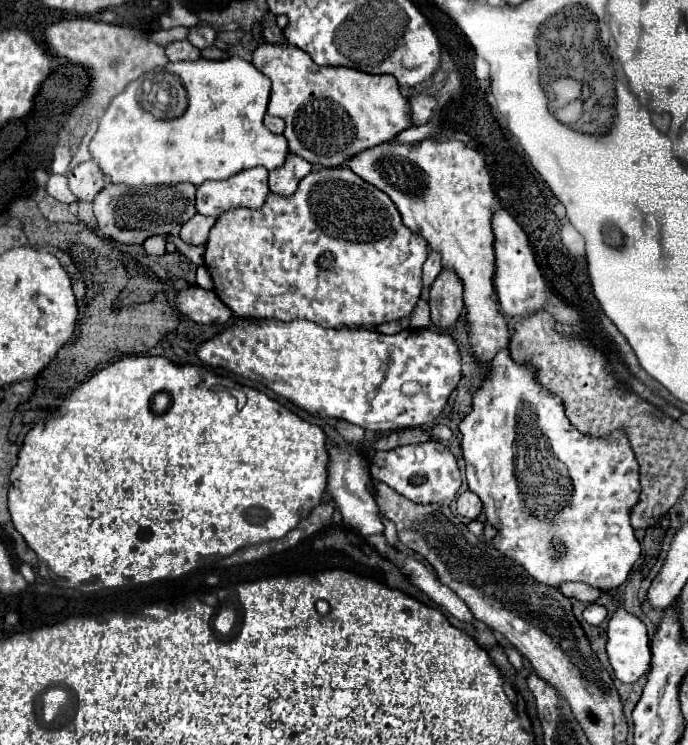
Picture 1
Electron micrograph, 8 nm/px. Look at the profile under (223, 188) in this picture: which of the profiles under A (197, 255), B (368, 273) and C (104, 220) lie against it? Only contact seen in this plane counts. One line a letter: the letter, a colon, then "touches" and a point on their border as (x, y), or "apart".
A: apart
B: touches (245, 206)
C: touches (194, 200)

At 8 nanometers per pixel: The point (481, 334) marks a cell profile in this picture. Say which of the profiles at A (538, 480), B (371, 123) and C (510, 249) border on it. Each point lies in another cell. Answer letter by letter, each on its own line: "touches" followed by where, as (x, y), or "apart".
A: touches (492, 359)
B: touches (367, 148)
C: touches (494, 255)

